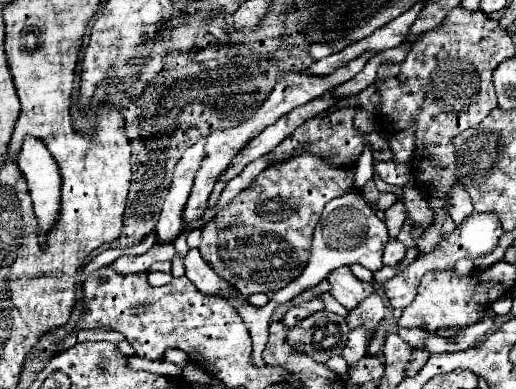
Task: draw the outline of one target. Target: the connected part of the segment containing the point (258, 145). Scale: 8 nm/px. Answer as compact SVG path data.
M323 94L321 98L315 98L311 102L307 102L305 106L299 106L287 114L283 114L275 124L267 126L259 136L255 136L247 146L243 146L243 150L239 150L239 154L235 154L235 158L231 160L231 166L227 166L227 170L217 178L217 182L229 182L231 178L235 178L237 174L241 174L241 170L261 158L263 154L269 154L283 138L287 138L297 126L301 126L307 118L313 118L315 114L331 108L335 104L335 100L331 98L331 94Z

